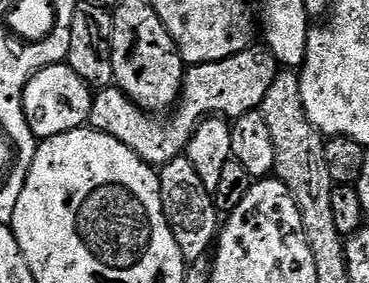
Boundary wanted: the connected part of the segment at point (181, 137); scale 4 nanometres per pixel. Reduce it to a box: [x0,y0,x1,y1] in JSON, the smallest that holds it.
[88,47,282,167]

